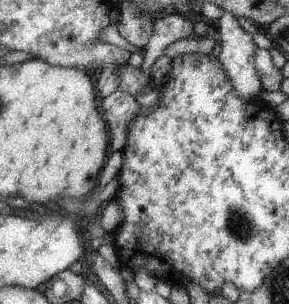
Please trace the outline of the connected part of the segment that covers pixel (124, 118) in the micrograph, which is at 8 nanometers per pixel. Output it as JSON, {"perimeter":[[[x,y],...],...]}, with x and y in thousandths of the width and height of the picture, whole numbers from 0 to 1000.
{"perimeter":[[[398,296],[391,309],[343,322],[349,368],[363,382],[363,408],[377,414],[377,467],[398,500],[419,500],[439,454],[439,421],[460,382],[481,368],[488,342],[453,309],[426,309]]]}

